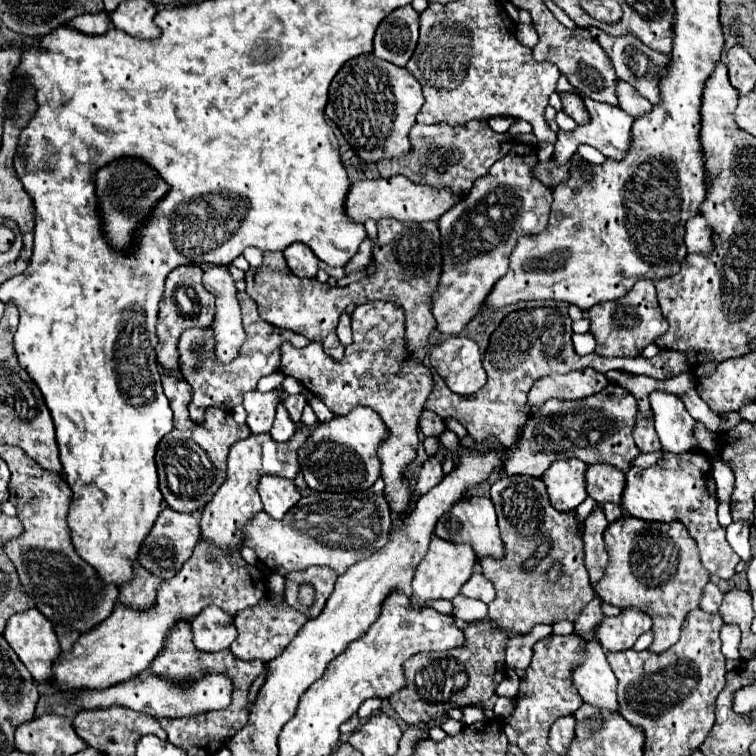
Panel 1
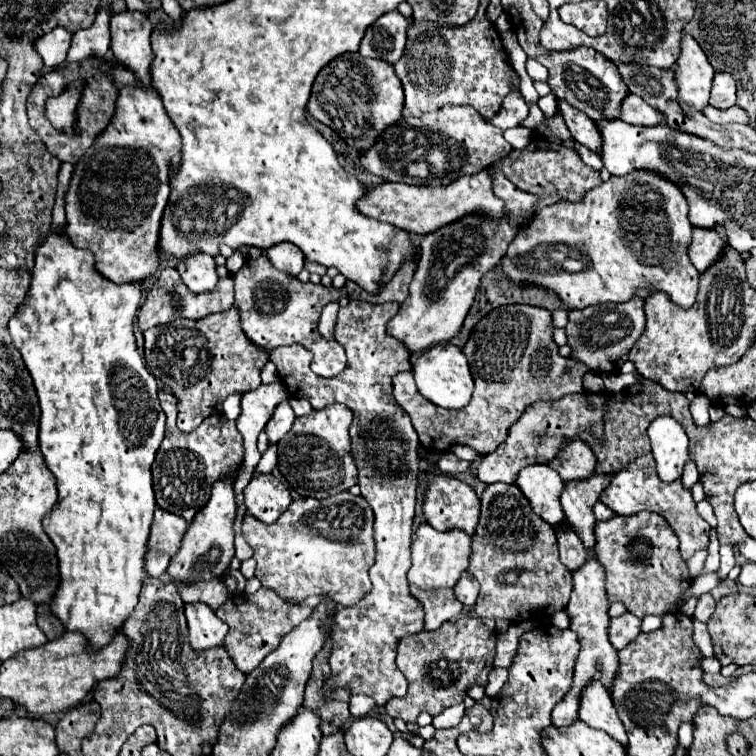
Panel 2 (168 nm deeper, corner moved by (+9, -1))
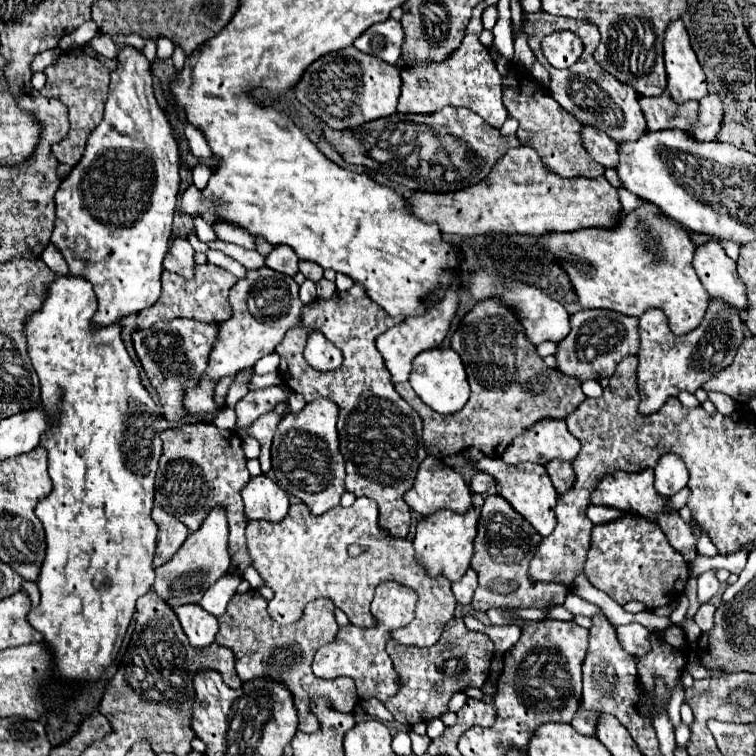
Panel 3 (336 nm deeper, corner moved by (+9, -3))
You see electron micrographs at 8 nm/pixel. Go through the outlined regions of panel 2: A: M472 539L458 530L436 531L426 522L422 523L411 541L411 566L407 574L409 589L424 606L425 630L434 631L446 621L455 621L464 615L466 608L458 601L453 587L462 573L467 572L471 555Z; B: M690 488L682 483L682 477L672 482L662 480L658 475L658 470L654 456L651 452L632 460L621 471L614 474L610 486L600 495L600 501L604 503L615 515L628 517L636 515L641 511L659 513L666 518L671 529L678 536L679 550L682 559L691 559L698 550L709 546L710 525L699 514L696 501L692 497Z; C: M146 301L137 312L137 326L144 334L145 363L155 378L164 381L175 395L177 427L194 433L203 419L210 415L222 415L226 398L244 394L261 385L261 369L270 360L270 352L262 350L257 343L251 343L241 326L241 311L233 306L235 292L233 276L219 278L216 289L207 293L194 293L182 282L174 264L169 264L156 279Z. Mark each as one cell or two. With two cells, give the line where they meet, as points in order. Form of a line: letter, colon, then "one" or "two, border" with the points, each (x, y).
A: two, border (409, 584), (413, 584), (423, 590), (440, 587), (452, 588)
B: one
C: two, border (233, 306), (199, 319), (175, 318), (143, 332)

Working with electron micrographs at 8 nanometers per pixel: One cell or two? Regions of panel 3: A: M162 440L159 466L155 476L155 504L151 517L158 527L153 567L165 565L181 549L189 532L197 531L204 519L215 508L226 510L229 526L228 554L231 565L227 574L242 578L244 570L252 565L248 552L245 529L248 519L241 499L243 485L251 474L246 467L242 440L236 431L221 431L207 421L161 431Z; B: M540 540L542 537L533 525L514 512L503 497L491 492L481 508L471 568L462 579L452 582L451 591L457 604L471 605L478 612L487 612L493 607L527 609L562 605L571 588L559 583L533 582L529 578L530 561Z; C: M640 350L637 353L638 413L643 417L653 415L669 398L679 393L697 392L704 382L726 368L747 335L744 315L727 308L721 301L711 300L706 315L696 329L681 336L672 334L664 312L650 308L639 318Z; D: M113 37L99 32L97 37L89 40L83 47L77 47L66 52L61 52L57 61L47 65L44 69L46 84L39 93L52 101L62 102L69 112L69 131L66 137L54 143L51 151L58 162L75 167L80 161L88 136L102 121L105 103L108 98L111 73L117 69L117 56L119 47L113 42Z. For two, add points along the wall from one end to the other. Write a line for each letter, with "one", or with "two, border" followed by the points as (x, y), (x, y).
A: two, border (155, 504), (157, 503), (177, 517), (189, 531)
B: two, border (470, 568), (475, 572), (478, 582), (471, 597), (471, 604)
C: one
D: two, border (86, 44), (99, 54), (116, 60)

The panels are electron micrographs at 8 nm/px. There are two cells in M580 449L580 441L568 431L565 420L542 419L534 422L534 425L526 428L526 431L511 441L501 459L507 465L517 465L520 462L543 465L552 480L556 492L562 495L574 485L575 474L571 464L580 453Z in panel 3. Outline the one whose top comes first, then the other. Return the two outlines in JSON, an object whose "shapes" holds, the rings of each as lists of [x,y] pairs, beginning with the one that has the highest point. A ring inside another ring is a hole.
{"shapes":[[[[542,419],[534,422],[534,425],[526,428],[526,431],[511,441],[501,459],[507,465],[517,465],[520,462],[544,465],[554,460],[566,461],[572,464],[574,458],[580,453],[580,449],[580,441],[568,431],[565,420]]],[[[554,460],[545,463],[543,467],[546,468],[548,476],[550,476],[552,484],[559,495],[566,493],[566,490],[570,490],[571,486],[574,485],[575,474],[571,463]]]]}

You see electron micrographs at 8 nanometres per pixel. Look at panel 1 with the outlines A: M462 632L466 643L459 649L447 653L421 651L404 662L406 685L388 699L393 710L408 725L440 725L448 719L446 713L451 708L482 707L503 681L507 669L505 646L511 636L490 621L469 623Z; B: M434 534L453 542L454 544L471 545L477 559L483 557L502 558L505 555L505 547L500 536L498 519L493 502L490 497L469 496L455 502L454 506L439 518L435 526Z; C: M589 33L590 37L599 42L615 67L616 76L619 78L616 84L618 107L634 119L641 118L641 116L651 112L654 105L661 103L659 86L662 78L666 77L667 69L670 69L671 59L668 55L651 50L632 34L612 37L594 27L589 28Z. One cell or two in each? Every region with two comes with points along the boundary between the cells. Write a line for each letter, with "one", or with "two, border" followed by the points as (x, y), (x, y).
A: one
B: one
C: two, border (619, 80), (622, 79), (630, 83), (653, 105)

